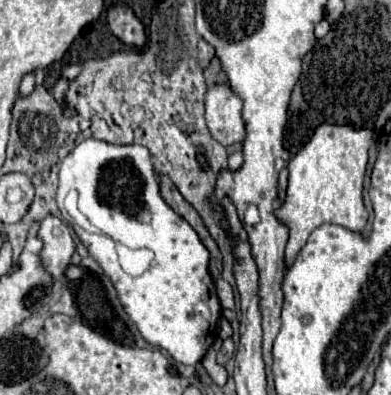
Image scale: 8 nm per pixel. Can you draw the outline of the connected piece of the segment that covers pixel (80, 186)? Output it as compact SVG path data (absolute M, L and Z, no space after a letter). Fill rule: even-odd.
M99 139L81 141L61 161L57 205L81 243L87 247L89 255L113 281L117 297L141 337L147 343L165 349L177 363L197 365L217 337L221 303L215 293L215 283L209 275L207 247L197 237L195 229L183 217L179 217L159 195L159 175L151 165L149 149L143 145L111 145ZM71 189L77 193L75 215L69 215L65 211L65 197L71 193Z

